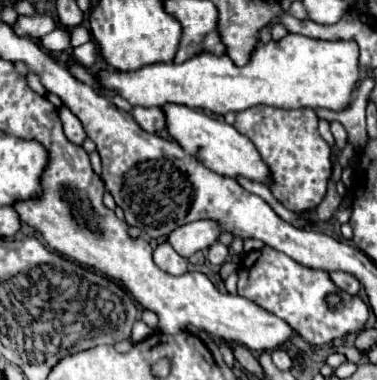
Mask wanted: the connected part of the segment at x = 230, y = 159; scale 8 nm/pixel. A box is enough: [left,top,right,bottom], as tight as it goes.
[162,103,270,183]

